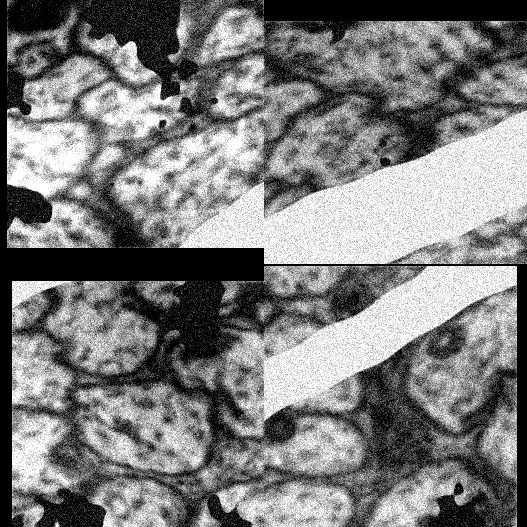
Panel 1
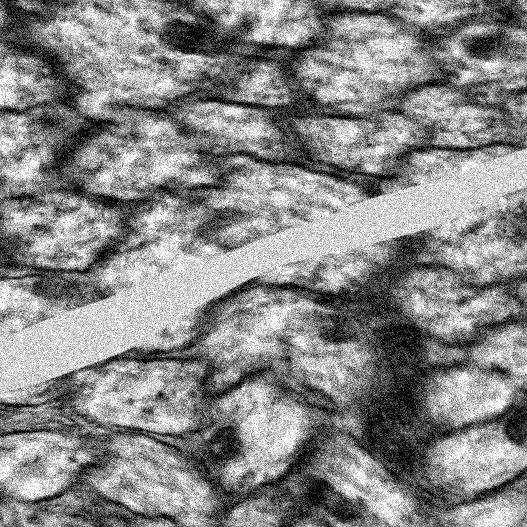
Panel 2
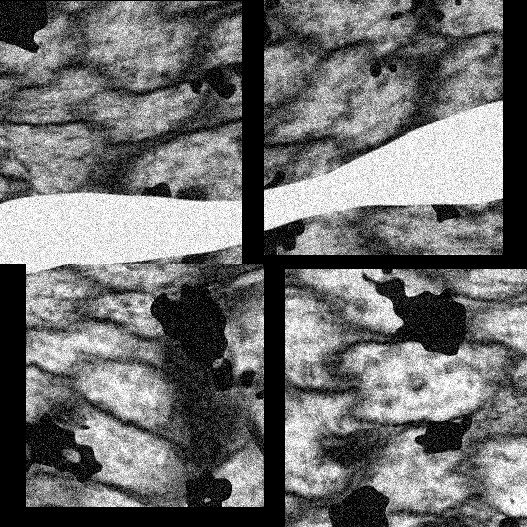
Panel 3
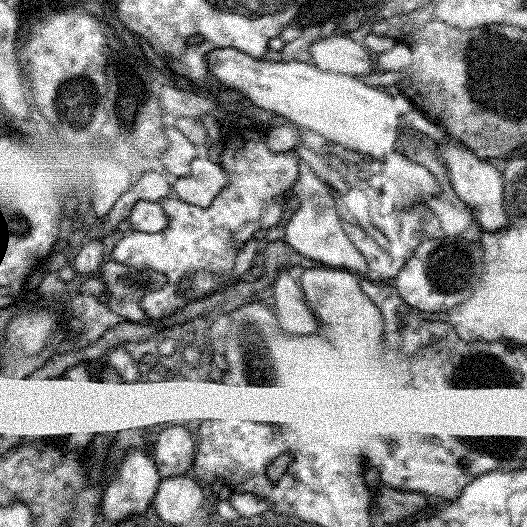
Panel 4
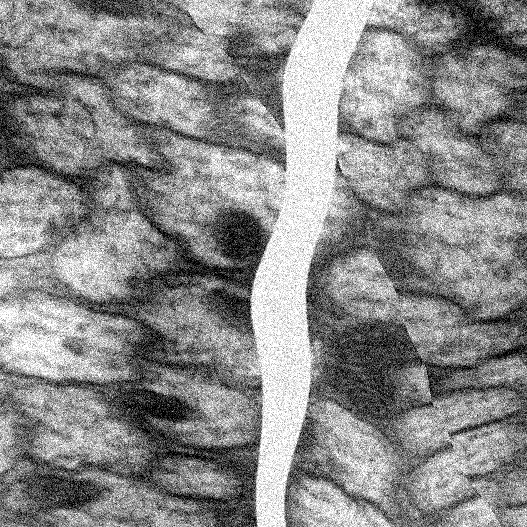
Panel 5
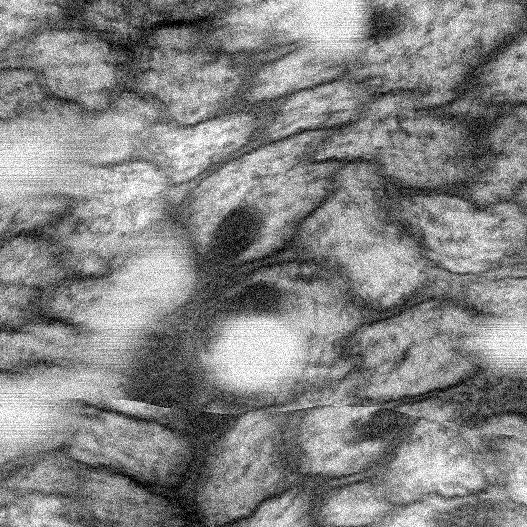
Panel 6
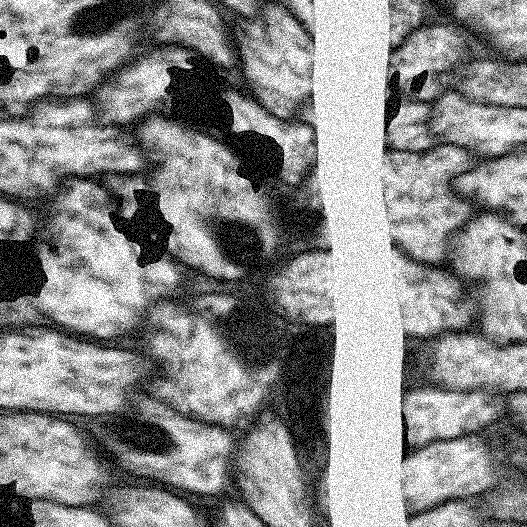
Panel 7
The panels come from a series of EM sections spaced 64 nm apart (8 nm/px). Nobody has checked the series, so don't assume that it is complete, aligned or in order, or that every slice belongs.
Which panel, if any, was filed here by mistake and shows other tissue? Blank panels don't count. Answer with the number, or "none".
4

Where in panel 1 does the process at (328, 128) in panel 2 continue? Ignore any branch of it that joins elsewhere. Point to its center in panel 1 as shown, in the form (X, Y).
(128, 114)

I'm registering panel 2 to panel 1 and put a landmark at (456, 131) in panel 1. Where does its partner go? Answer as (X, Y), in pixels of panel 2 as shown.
(51, 148)

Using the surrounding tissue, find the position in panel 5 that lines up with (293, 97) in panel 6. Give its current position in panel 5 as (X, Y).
(181, 80)

